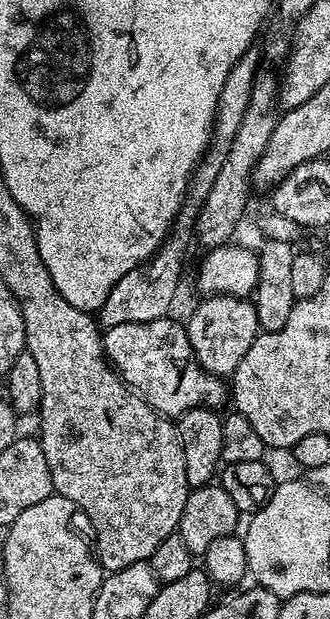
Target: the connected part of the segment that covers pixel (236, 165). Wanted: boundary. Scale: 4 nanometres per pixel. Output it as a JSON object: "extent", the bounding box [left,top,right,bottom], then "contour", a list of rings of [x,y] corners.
{"extent":[196,72,280,248],"contour":[[[260,72],[254,77],[252,94],[248,100],[248,110],[240,120],[240,128],[236,131],[236,140],[232,140],[232,148],[228,148],[228,156],[212,184],[212,192],[202,205],[196,223],[196,242],[202,246],[215,246],[221,248],[231,241],[234,229],[246,210],[246,193],[252,187],[254,165],[264,156],[264,148],[268,148],[268,140],[276,128],[280,117],[280,103],[278,92],[280,82],[277,77],[266,72]]]}

